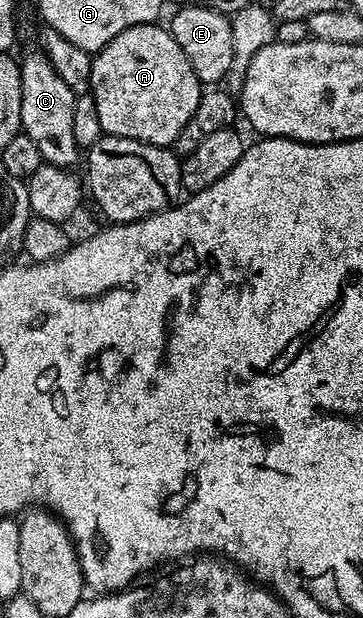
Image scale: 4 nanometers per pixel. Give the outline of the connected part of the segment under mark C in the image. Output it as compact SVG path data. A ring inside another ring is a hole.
M34 46L30 52L19 56L21 66L21 132L39 146L39 154L46 164L54 164L56 168L76 169L77 159L82 159L82 149L77 147L71 134L73 129L75 89L67 86L59 74L51 66L40 47Z

